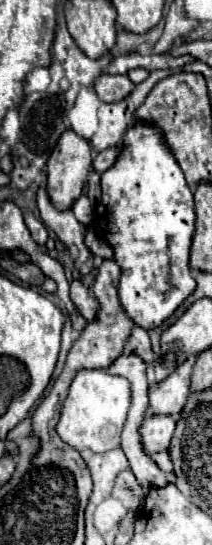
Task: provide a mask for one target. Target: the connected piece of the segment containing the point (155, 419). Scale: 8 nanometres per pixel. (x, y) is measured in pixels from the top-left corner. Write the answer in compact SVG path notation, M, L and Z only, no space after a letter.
M153 414L147 416L141 424L141 436L143 436L143 446L149 454L161 452L169 448L169 442L173 438L175 430L175 418L169 414Z

